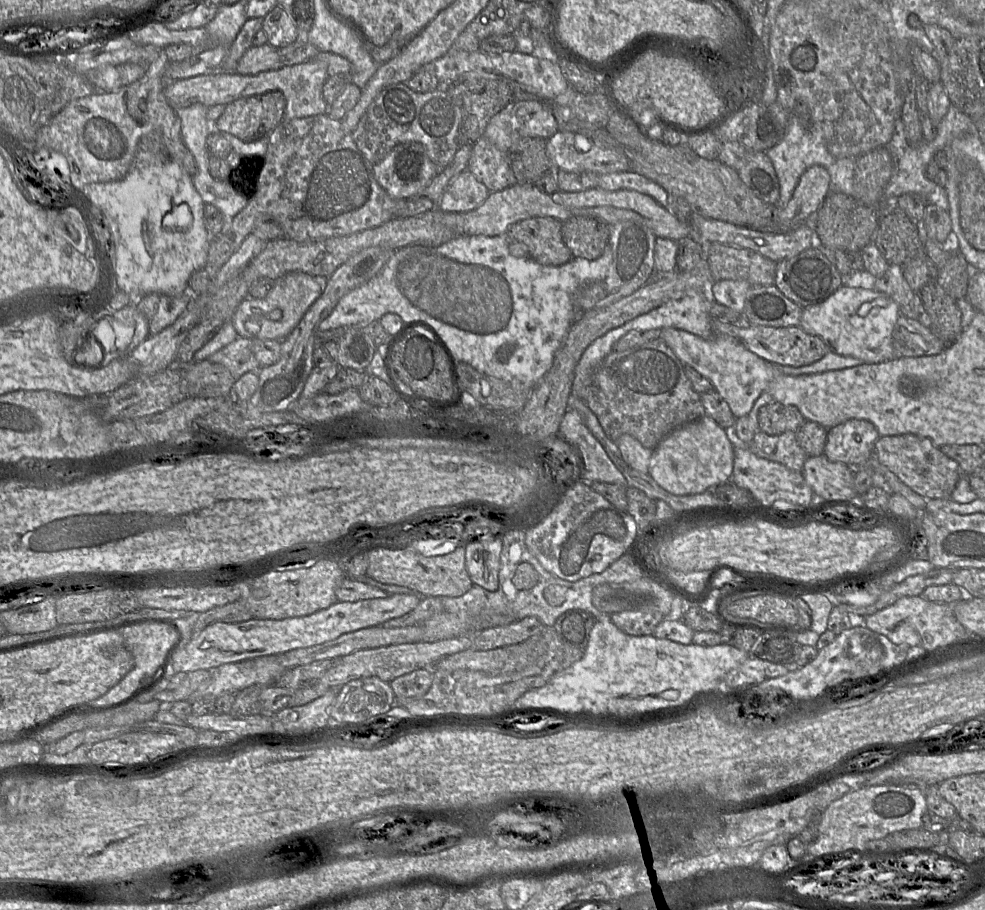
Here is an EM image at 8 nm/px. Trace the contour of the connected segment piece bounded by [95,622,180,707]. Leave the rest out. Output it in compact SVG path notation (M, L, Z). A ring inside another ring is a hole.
M158 622L127 626L119 630L119 632L125 640L125 647L134 657L134 667L119 683L102 697L95 700L95 705L98 707L106 707L118 703L143 687L164 664L170 651L176 645L180 637L180 632L176 628Z

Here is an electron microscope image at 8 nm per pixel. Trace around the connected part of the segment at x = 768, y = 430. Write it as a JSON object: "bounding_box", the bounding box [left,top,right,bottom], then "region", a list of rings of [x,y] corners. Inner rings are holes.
{"bounding_box":[759,401,806,435],"region":[[[774,401],[759,410],[760,431],[768,435],[780,435],[787,431],[796,432],[806,421],[797,407]]]}

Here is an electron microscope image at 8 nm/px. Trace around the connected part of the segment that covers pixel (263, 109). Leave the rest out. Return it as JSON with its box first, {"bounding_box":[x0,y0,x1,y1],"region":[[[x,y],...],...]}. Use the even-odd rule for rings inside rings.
{"bounding_box":[214,91,285,142],"region":[[[278,91],[243,97],[225,106],[214,123],[215,129],[244,142],[256,141],[283,121],[285,107],[285,97]]]}

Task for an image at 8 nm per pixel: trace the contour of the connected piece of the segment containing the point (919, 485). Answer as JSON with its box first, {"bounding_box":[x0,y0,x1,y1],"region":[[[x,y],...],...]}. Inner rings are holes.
{"bounding_box":[873,434,962,499],"region":[[[912,434],[880,436],[874,446],[873,458],[923,497],[950,499],[962,476],[956,461],[944,454],[928,438]]]}

